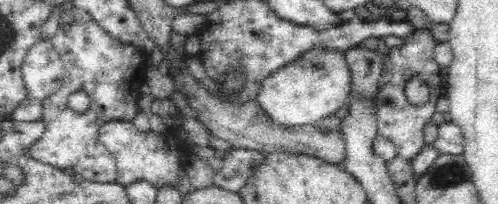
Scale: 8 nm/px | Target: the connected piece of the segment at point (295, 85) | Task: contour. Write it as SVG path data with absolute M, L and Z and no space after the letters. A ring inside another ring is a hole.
M315 47L264 78L255 99L277 124L290 127L313 125L321 118L333 115L345 104L349 94L352 94L351 79L343 51Z

